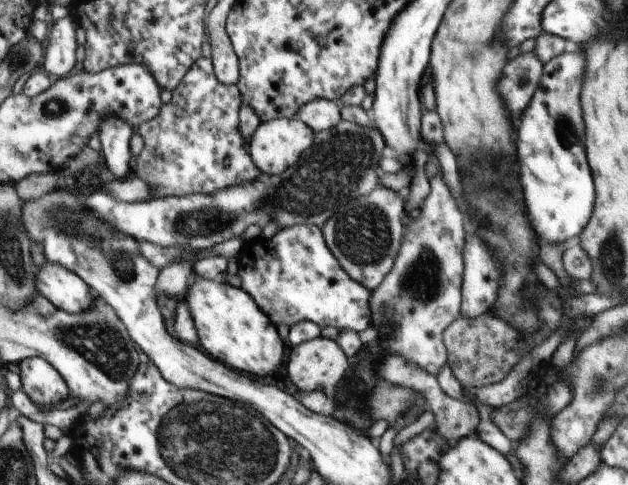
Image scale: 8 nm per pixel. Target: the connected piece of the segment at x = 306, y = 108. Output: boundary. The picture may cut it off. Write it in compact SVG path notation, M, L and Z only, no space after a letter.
M317 99L304 104L296 117L300 118L314 132L323 132L332 129L343 120L340 111L340 102L334 100Z

